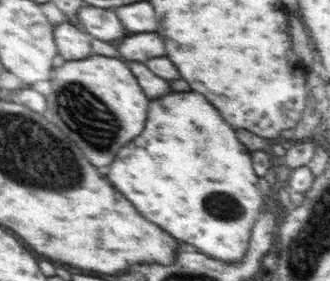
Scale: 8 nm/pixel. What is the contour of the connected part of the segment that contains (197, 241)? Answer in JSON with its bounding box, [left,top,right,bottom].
[108,92,265,263]

